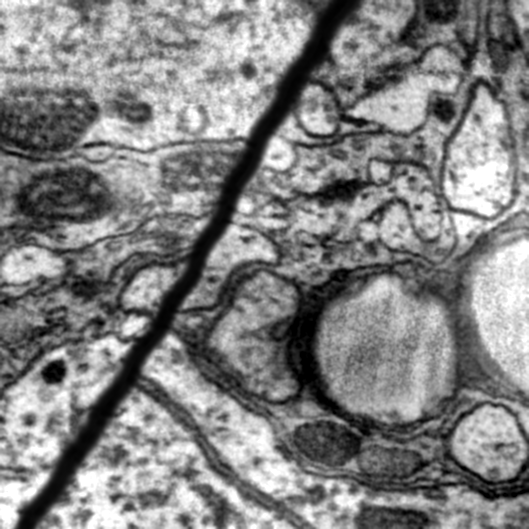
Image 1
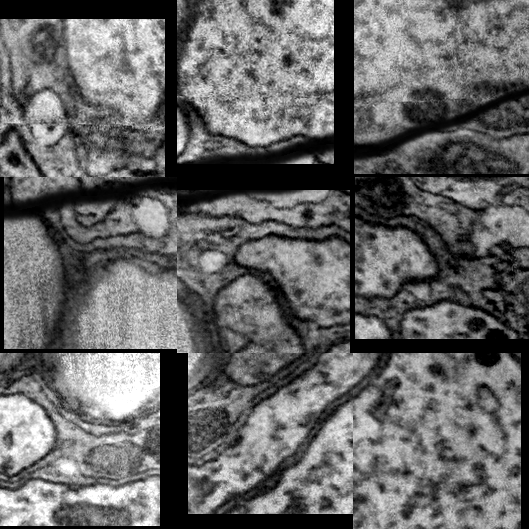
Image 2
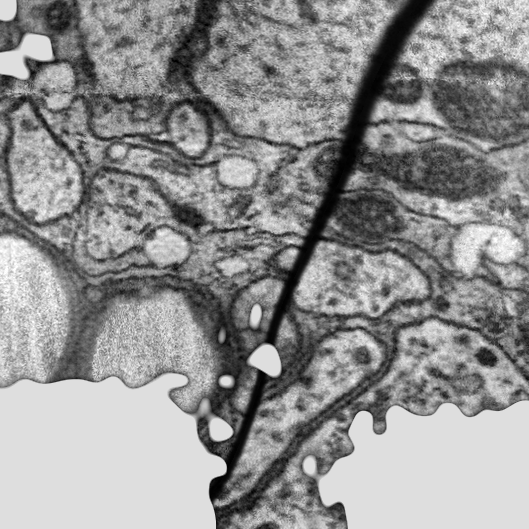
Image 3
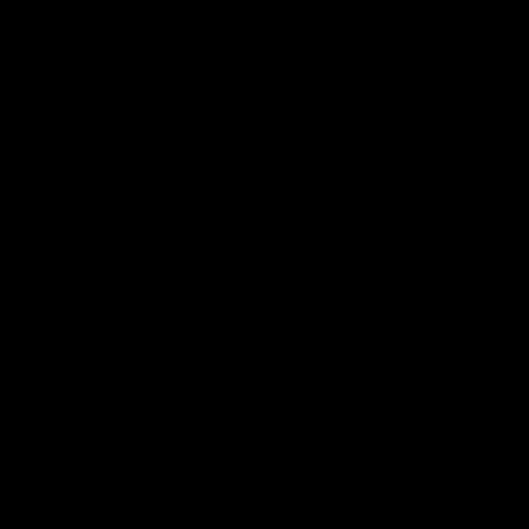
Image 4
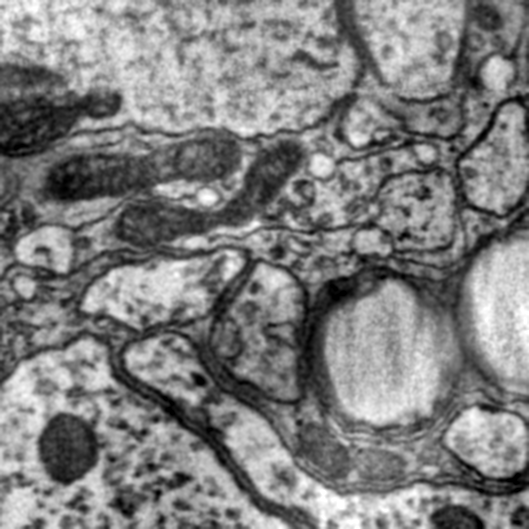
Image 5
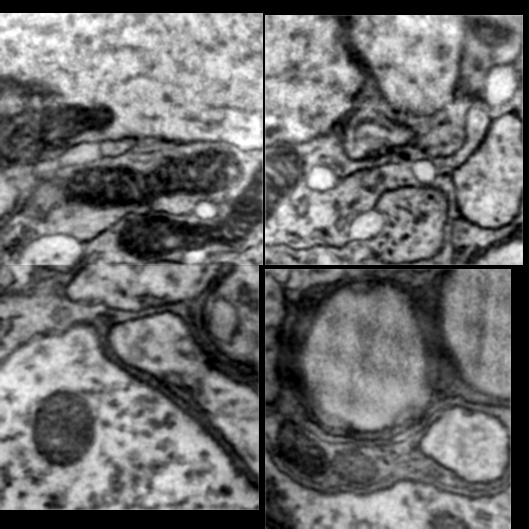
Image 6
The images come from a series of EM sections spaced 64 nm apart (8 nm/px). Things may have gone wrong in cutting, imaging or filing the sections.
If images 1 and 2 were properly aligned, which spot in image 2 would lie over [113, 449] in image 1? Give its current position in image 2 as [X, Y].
[380, 457]

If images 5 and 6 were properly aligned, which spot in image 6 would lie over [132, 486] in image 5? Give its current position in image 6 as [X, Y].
[126, 466]

